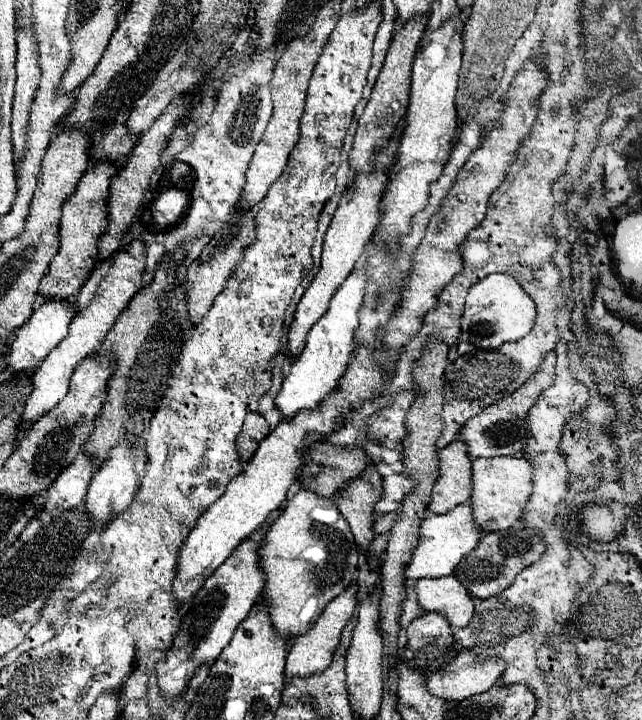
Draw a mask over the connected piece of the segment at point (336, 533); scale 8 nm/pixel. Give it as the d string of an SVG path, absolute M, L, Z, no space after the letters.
M301 489L275 519L259 551L267 577L261 597L271 605L271 621L283 637L291 639L309 629L325 605L353 581L359 549L349 539L355 537L335 501L311 489Z

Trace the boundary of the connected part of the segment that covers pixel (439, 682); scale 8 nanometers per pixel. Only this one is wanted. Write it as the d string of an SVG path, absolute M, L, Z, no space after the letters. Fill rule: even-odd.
M463 649L459 657L449 663L443 671L429 677L429 691L447 701L463 701L475 693L483 693L491 689L501 673L505 671L505 661L493 657L489 661L481 661L473 655L473 651Z

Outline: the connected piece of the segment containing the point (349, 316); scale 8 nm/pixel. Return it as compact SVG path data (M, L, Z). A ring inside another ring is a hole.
M357 267L349 273L349 277L339 285L335 291L329 309L325 315L311 327L307 333L307 341L299 357L293 361L289 375L285 377L281 393L275 397L275 405L281 411L283 419L293 417L299 409L319 405L333 389L337 389L337 381L341 373L345 371L345 365L349 361L349 353L353 351L353 335L355 327L359 325L359 309L363 303L363 293L365 293L365 283L367 283L367 271L363 267Z

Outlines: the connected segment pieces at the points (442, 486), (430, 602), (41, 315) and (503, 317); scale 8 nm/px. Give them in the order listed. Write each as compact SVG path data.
M455 439L449 447L439 451L439 457L441 477L433 487L433 499L427 507L431 513L447 513L459 503L469 501L469 493L473 487L471 457L463 441Z
M455 575L439 579L419 579L415 591L425 611L445 613L453 627L465 627L475 613L473 597Z
M65 299L45 301L37 311L33 311L31 319L17 329L13 341L9 343L7 367L11 371L29 371L29 369L37 367L59 345L59 341L63 337L67 337L69 323L73 321L75 315L77 315L77 307L73 301L65 301Z
M493 273L469 289L463 313L461 343L453 349L453 355L457 357L473 349L495 349L507 341L519 341L533 329L535 317L535 301L527 295L521 283L509 273Z

